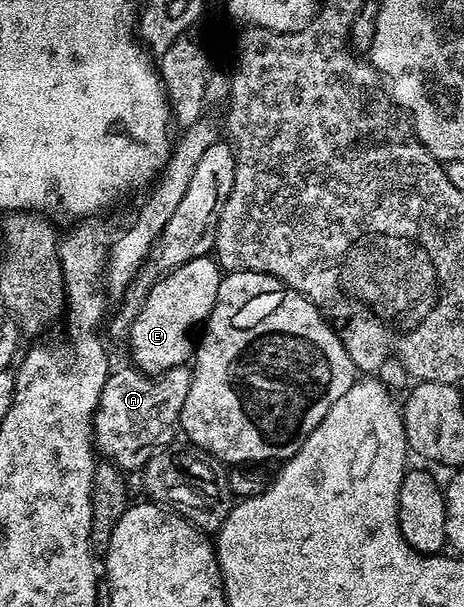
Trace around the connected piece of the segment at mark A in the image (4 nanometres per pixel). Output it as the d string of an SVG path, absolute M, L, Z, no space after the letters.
M178 365L164 373L150 374L138 368L119 369L110 374L99 397L99 407L93 422L93 437L97 449L106 460L124 471L142 470L149 448L156 440L163 441L179 425L181 407L191 386L191 369Z

